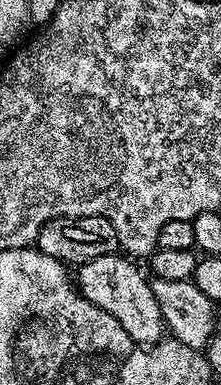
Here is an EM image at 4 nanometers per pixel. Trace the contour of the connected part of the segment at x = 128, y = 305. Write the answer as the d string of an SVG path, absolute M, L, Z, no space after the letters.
M118 253L107 257L95 257L95 261L80 264L75 271L77 290L91 305L105 309L127 329L127 337L135 345L152 345L166 334L165 322L159 313L159 301L155 301L152 282L136 267L132 258Z

